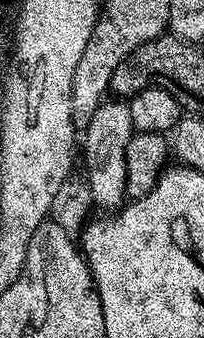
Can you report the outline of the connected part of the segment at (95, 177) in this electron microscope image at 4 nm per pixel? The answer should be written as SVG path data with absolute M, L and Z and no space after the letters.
M105 100L100 103L100 106L94 112L94 116L90 116L88 121L88 126L82 131L82 150L84 146L84 170L88 173L88 178L86 177L86 185L90 196L92 197L92 206L98 208L101 206L101 211L104 212L116 212L125 205L126 202L126 144L130 144L132 135L134 133L132 128L132 121L130 120L130 108L128 107L128 102L124 100L112 100L116 102L111 102L111 100Z

